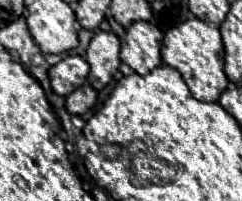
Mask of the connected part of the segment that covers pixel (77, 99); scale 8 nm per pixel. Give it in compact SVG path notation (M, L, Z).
M83 84L79 86L75 92L71 92L67 98L65 98L65 108L71 112L71 114L85 114L89 112L97 102L97 92L89 86L89 84Z

